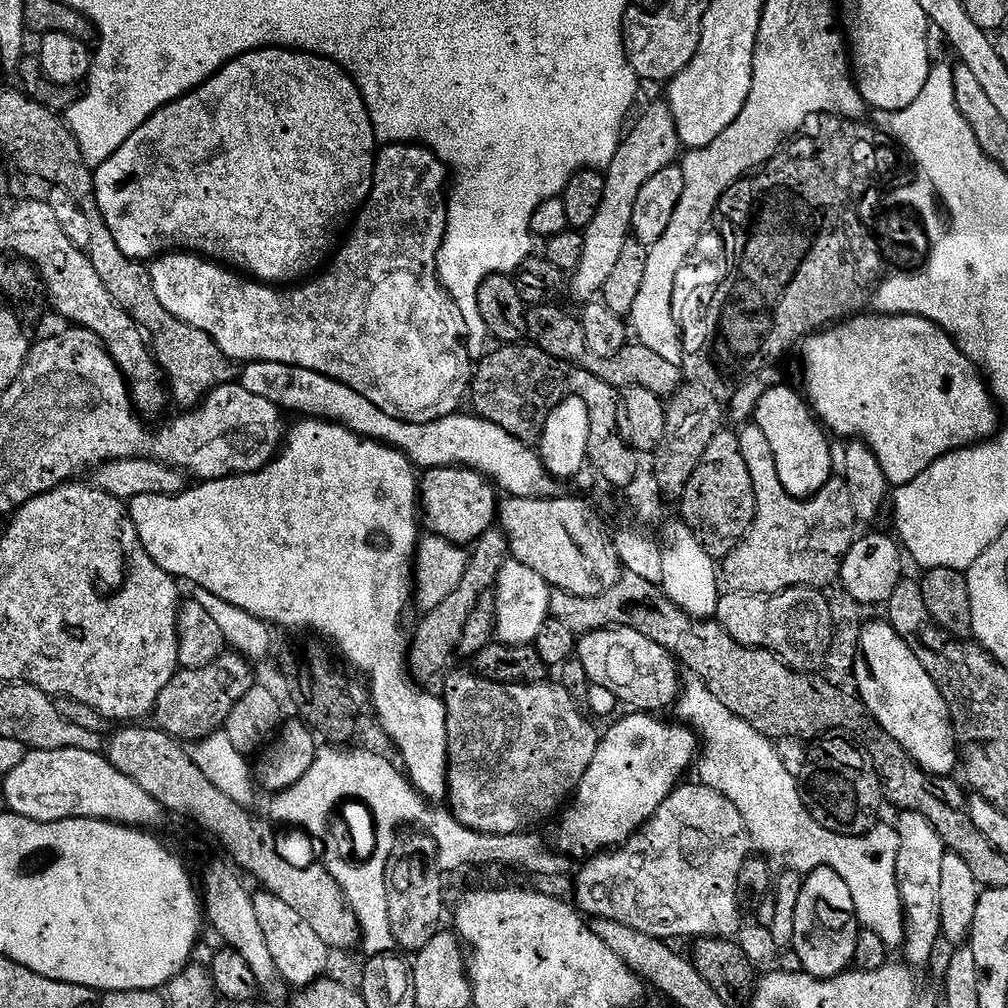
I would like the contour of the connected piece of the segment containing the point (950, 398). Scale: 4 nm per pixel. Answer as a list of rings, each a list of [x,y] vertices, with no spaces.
[[[853,315],[835,326],[829,326],[823,330],[813,332],[807,340],[803,341],[804,392],[808,395],[808,400],[812,403],[812,408],[816,411],[817,418],[836,435],[833,437],[855,438],[864,441],[870,446],[874,458],[882,466],[882,471],[888,479],[889,485],[893,489],[897,489],[906,486],[906,482],[918,478],[918,474],[922,474],[922,470],[934,466],[934,462],[938,462],[938,458],[942,458],[947,452],[957,452],[959,448],[968,448],[972,444],[979,444],[995,437],[998,432],[998,425],[1001,423],[1001,421],[999,422],[999,414],[1001,415],[1001,413],[998,411],[997,405],[994,403],[994,397],[976,365],[967,360],[962,354],[962,350],[952,340],[952,337],[943,332],[934,322],[930,322],[921,316],[868,315]]]

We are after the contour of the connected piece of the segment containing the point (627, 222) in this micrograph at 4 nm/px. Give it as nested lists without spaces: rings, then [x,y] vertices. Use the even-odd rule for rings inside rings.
[[[667,103],[652,104],[640,116],[640,121],[621,139],[618,150],[604,172],[606,194],[602,198],[602,206],[598,206],[598,214],[594,222],[583,229],[584,249],[582,262],[570,276],[570,292],[588,302],[595,294],[603,293],[606,277],[614,270],[622,254],[622,246],[632,236],[632,219],[634,218],[634,202],[638,202],[638,190],[658,174],[658,170],[666,170],[674,163],[682,152],[678,138],[678,126],[674,126],[672,112]],[[680,152],[680,153],[679,153]],[[676,155],[678,155],[676,157]]]

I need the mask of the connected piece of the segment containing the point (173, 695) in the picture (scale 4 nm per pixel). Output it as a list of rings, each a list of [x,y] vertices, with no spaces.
[[[228,650],[204,668],[177,671],[166,690],[162,690],[162,694],[158,694],[156,699],[155,727],[181,742],[203,740],[205,736],[223,729],[232,707],[254,687],[251,667],[253,665],[239,652]]]

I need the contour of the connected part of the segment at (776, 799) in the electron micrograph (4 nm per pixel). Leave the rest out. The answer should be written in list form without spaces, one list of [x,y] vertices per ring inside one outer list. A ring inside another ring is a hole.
[[[689,675],[683,681],[674,712],[680,715],[677,716],[679,723],[691,728],[702,741],[698,752],[699,783],[718,790],[738,806],[751,847],[773,865],[784,864],[780,866],[801,874],[813,868],[834,870],[838,878],[850,886],[850,898],[854,898],[856,919],[861,925],[874,930],[883,940],[903,941],[904,911],[896,881],[898,834],[895,827],[880,822],[864,836],[843,836],[818,826],[800,800],[799,779],[784,765],[776,749],[779,747],[758,734],[750,722],[722,706],[698,677]]]

